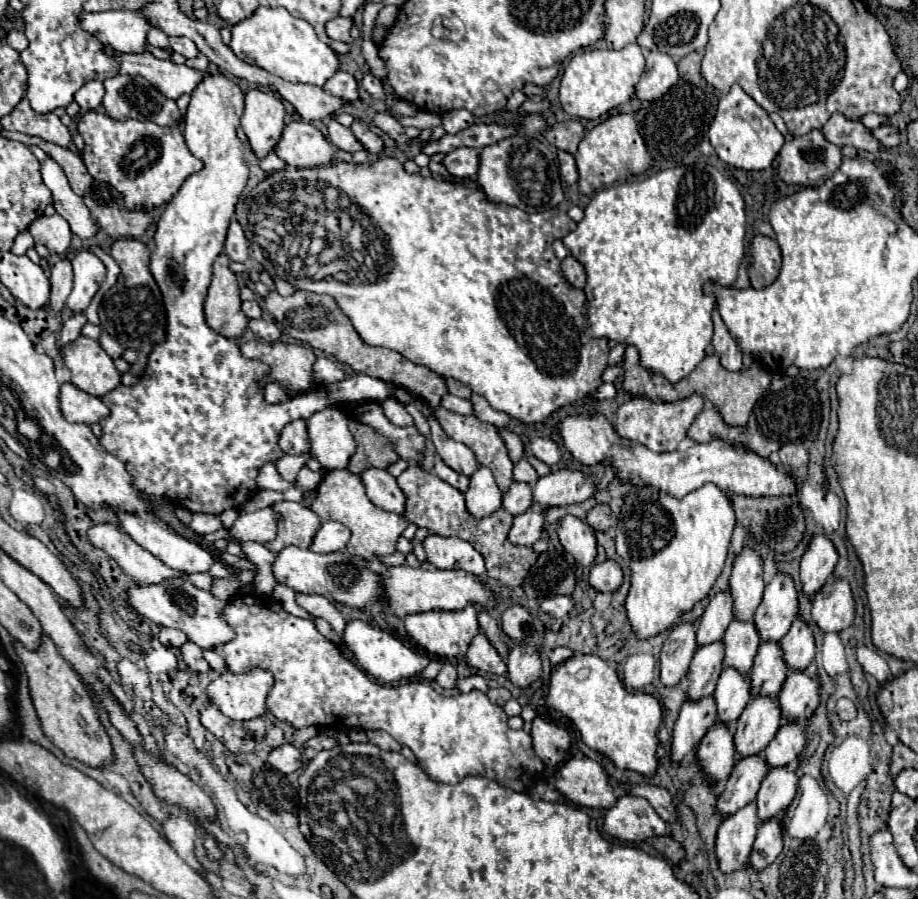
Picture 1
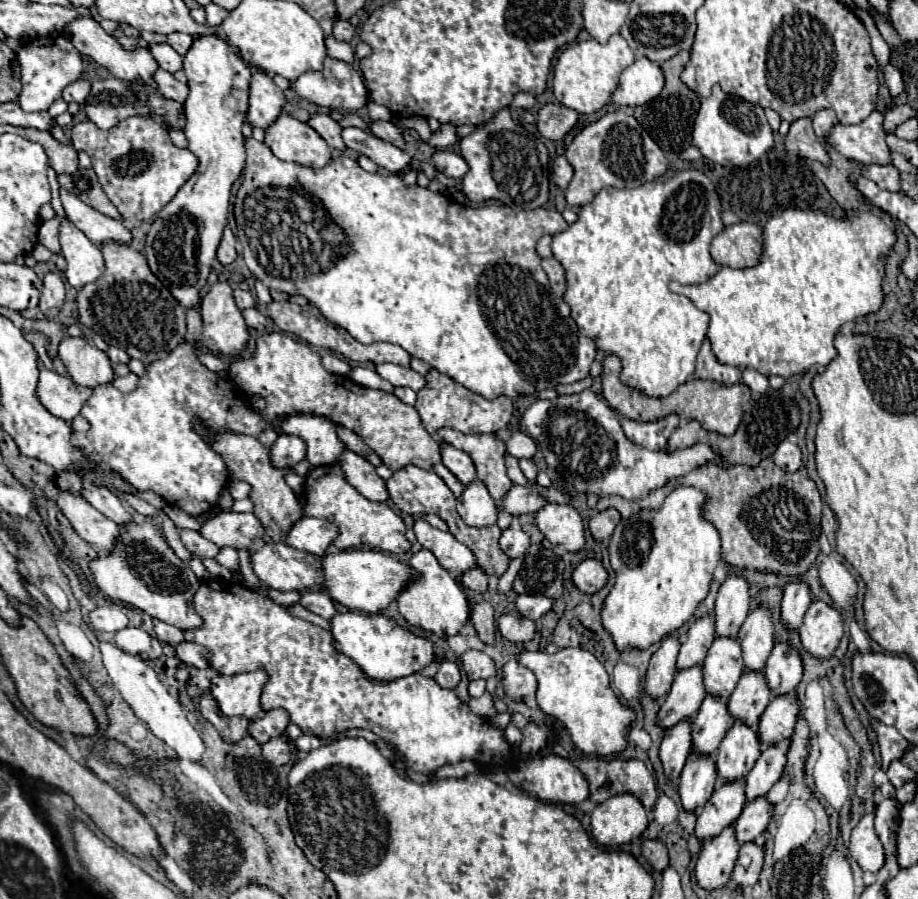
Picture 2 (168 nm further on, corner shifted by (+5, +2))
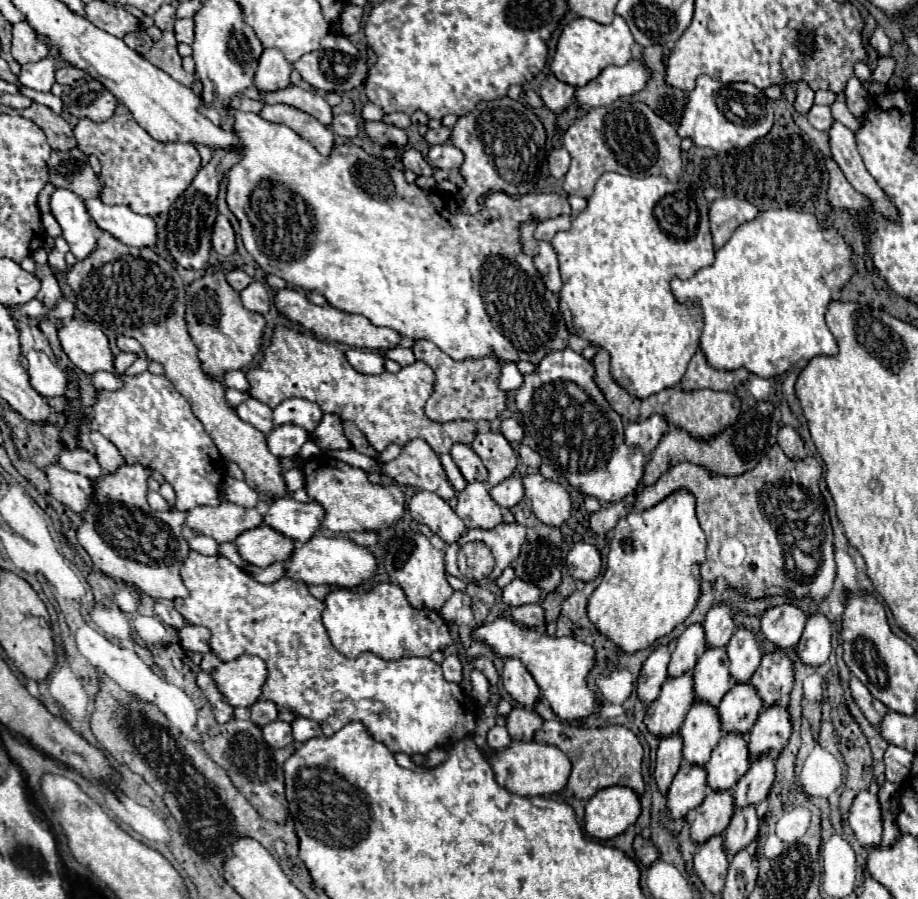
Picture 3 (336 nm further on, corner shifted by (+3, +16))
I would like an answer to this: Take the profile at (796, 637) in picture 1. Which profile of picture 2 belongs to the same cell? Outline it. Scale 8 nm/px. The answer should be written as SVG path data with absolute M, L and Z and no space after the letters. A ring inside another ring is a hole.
M776 644L764 666L764 678L774 696L792 694L802 680L802 660L798 650Z

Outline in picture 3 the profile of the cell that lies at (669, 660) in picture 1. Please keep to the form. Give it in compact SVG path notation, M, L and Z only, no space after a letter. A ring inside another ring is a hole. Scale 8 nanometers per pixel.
M666 644L658 646L644 662L636 684L636 690L642 702L650 704L660 694L662 684L668 678L668 662L670 662L670 648Z

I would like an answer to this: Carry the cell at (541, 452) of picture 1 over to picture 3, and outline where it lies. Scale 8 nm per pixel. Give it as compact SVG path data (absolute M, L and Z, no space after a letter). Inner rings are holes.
M506 418L506 420L502 422L502 426L500 426L500 432L502 432L504 438L506 438L508 442L512 442L512 444L520 444L520 442L524 440L524 430L522 430L522 426L520 426L514 418Z

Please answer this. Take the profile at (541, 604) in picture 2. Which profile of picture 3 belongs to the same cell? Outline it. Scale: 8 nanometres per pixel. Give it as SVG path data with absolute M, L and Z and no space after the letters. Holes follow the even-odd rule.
M516 578L502 590L502 600L510 606L538 604L538 602L542 602L542 590L530 582Z

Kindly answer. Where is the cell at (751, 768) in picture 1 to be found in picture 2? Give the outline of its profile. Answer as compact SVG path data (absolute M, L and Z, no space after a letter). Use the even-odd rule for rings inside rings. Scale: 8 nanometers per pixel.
M728 782L720 784L712 798L706 802L704 810L700 810L696 820L696 838L700 842L718 836L726 826L734 824L746 804L744 784Z

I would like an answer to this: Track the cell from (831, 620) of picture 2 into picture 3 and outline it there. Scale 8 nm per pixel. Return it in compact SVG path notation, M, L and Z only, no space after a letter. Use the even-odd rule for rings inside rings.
M814 612L806 622L806 628L796 646L796 652L800 654L804 664L820 666L830 656L830 650L832 650L830 640L832 640L830 620L822 612Z

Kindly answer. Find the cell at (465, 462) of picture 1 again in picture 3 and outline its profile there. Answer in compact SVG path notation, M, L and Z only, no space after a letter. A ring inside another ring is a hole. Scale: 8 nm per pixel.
M454 444L450 450L454 462L458 464L462 476L466 478L466 482L472 480L486 480L486 468L482 464L482 460L476 456L476 452L472 452L472 448L468 444Z

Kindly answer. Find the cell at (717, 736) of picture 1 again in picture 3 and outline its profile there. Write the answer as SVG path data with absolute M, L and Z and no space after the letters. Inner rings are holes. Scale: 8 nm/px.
M684 762L674 776L674 782L668 790L668 810L672 818L686 816L692 808L698 808L706 796L706 768L698 764Z

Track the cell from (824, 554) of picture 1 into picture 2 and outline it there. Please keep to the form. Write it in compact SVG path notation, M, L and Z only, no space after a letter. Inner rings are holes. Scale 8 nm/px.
M794 580L784 588L784 596L780 602L780 622L788 630L798 630L802 624L802 618L812 604L810 590L800 582Z

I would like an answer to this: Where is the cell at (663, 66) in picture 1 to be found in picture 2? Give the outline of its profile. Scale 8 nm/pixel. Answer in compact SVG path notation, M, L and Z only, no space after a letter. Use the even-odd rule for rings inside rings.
M642 56L622 72L610 102L616 106L630 106L630 108L642 106L654 100L660 94L662 86L664 78L660 66Z

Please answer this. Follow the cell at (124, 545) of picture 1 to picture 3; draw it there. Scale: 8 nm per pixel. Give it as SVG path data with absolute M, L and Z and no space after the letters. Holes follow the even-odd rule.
M60 464L48 466L46 476L50 482L50 496L62 502L66 508L84 514L92 504L94 482L76 472L68 472Z

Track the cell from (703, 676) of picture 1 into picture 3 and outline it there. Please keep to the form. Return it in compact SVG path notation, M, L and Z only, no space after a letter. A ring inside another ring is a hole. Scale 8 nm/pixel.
M690 672L668 678L660 696L648 706L644 724L658 738L678 732L688 708L694 704L694 698L694 680Z

